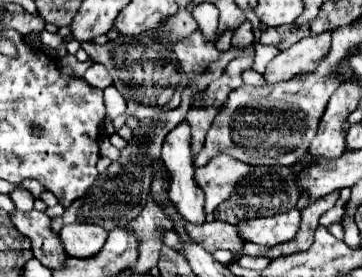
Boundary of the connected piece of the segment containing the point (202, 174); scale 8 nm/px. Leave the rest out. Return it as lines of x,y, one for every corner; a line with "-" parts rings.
218,155
208,165
196,167
194,181
204,191
206,213
212,213
222,201
226,201
228,195
232,195
236,183
250,175
250,169
250,165
240,163
230,155

